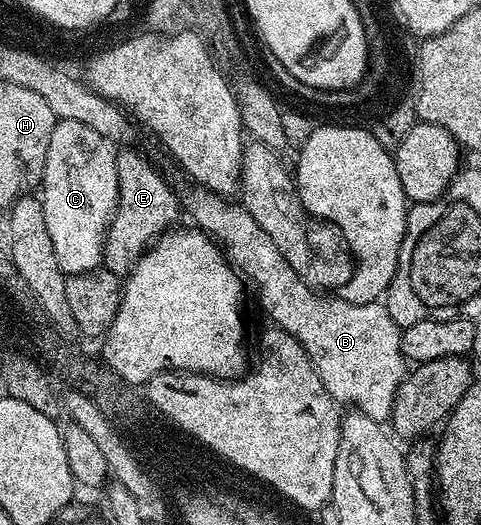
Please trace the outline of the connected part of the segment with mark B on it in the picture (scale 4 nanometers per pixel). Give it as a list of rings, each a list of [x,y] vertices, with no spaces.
[[[189,185],[185,195],[183,191],[183,207],[189,210],[189,215],[194,224],[200,230],[210,234],[217,240],[223,248],[228,260],[237,268],[238,272],[250,284],[257,286],[257,299],[261,302],[261,307],[270,315],[272,322],[276,326],[282,327],[307,353],[309,360],[313,362],[313,367],[319,373],[327,393],[338,403],[345,403],[354,412],[366,415],[374,419],[379,424],[384,424],[393,414],[393,402],[397,396],[397,390],[401,388],[401,382],[407,374],[407,360],[405,354],[401,351],[401,333],[402,328],[398,327],[396,321],[391,317],[391,313],[385,308],[384,302],[375,303],[347,303],[338,301],[333,297],[326,297],[318,293],[314,288],[309,287],[287,265],[283,253],[259,229],[255,217],[245,211],[244,206],[228,204],[226,196],[216,195],[213,191],[208,191],[206,187],[200,185]]]

